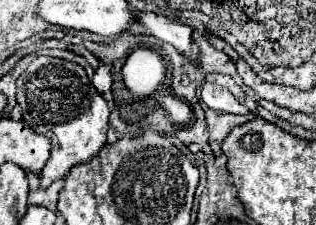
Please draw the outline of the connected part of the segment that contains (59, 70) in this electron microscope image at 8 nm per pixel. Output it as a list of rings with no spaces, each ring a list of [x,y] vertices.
[[[36,56],[16,80],[16,100],[22,108],[22,120],[34,132],[48,136],[51,141],[50,158],[42,168],[40,186],[50,186],[56,178],[80,162],[88,162],[106,144],[110,108],[104,96],[92,86],[84,68],[50,56]]]

